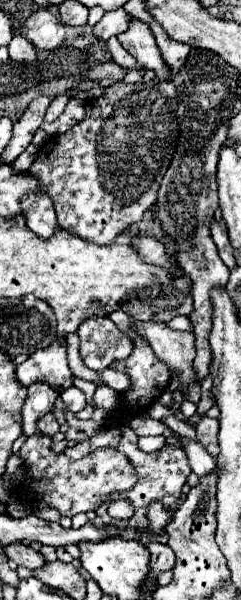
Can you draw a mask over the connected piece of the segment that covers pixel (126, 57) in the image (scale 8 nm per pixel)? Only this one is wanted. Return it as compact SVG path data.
M116 37L108 39L106 45L108 45L108 51L110 51L112 59L114 59L120 67L124 67L124 69L136 69L136 59L120 45L120 41L118 41Z

